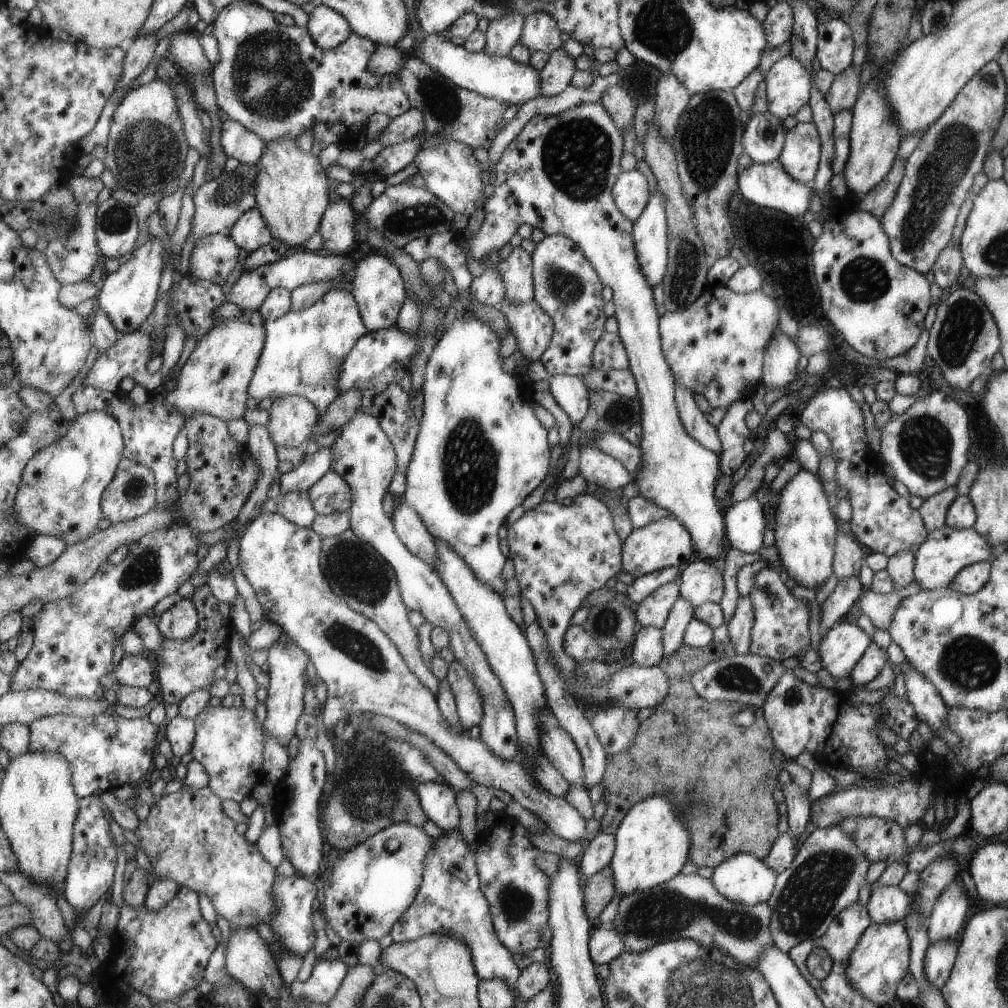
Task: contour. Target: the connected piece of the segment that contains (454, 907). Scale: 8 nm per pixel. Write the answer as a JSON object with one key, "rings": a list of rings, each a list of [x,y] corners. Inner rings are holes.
{"rings":[[[457,829],[445,831],[443,836],[433,839],[431,852],[423,860],[422,884],[415,896],[415,902],[392,930],[394,943],[417,940],[419,936],[439,932],[453,936],[467,944],[471,950],[478,980],[503,980],[514,992],[517,1001],[517,980],[521,974],[515,966],[512,953],[503,946],[494,932],[490,906],[483,897],[473,850],[467,848]]]}

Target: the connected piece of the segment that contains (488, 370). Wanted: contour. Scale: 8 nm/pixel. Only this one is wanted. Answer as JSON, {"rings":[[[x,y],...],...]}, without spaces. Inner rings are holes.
{"rings":[[[458,311],[435,342],[423,368],[423,414],[418,423],[419,432],[415,438],[415,450],[402,498],[415,508],[432,538],[453,548],[471,566],[477,580],[483,580],[483,584],[487,584],[491,590],[502,594],[505,582],[501,580],[501,568],[505,558],[497,546],[497,530],[505,522],[507,514],[515,506],[520,506],[547,476],[551,448],[545,440],[545,428],[537,422],[531,410],[533,400],[529,402],[521,390],[521,380],[523,388],[527,388],[528,384],[524,374],[503,372],[497,348],[499,336],[491,326]]]}

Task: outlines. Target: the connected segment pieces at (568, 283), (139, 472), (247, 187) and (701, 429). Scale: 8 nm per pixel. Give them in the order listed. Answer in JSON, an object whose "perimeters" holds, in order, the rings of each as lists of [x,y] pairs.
{"perimeters":[[[[559,234],[545,235],[535,244],[530,258],[533,300],[551,316],[554,325],[550,345],[540,357],[540,362],[553,377],[563,374],[580,378],[593,369],[594,346],[602,337],[605,324],[599,276],[578,245]]],[[[124,457],[118,467],[115,479],[103,492],[102,510],[105,519],[112,523],[139,519],[158,505],[158,486],[153,470],[141,462]]],[[[241,163],[232,172],[223,170],[218,178],[205,181],[199,186],[192,195],[195,210],[191,221],[189,242],[193,247],[205,236],[229,231],[246,211],[258,207],[257,174],[259,174],[257,163]]],[[[674,382],[674,400],[677,402],[683,428],[690,433],[691,438],[697,440],[697,444],[701,444],[703,448],[720,455],[721,442],[716,428],[707,422],[705,414],[697,408],[691,390],[687,390],[679,382]]]]}

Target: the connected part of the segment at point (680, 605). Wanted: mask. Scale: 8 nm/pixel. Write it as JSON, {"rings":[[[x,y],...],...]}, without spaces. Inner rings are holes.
{"rings":[[[681,596],[675,598],[661,629],[664,656],[673,654],[679,648],[679,644],[682,644],[687,624],[694,619],[693,613],[694,607],[685,598],[681,598]]]}

